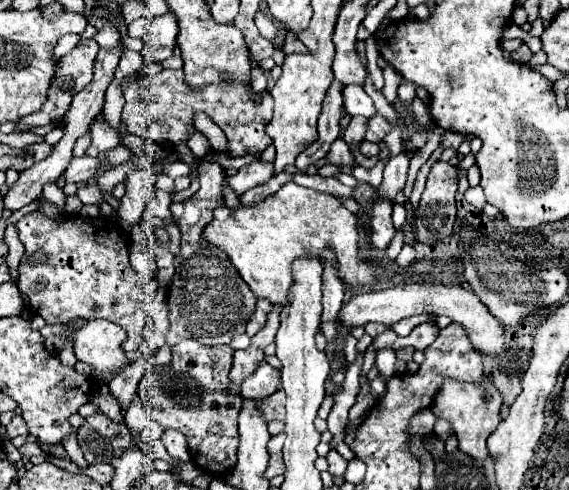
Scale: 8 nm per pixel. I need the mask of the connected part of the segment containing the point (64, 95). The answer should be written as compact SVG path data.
M82 39L66 57L60 59L58 63L58 75L54 77L54 83L50 85L50 99L46 101L46 107L42 107L42 111L36 111L32 115L26 115L20 119L20 123L16 125L16 131L18 133L28 133L32 131L34 127L44 127L44 125L50 125L58 119L64 117L66 113L66 107L70 107L72 103L72 97L82 91L82 87L86 87L94 75L94 61L96 61L96 55L98 55L98 43L94 39Z

